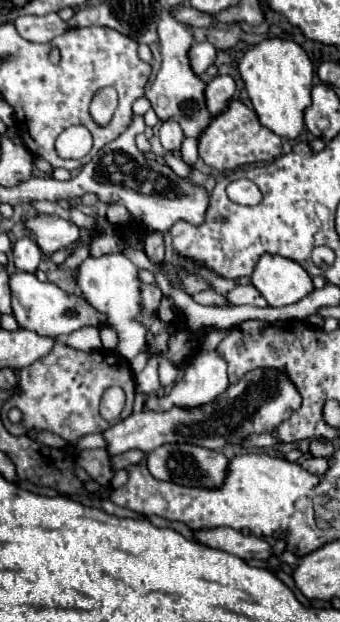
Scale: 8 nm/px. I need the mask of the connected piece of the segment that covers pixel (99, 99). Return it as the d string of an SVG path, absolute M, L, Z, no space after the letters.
M103 88L91 102L91 116L97 124L107 124L117 108L117 92L113 88Z

